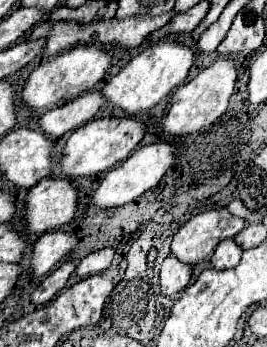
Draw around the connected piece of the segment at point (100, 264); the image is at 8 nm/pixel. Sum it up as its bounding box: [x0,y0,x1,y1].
[76,247,114,277]

